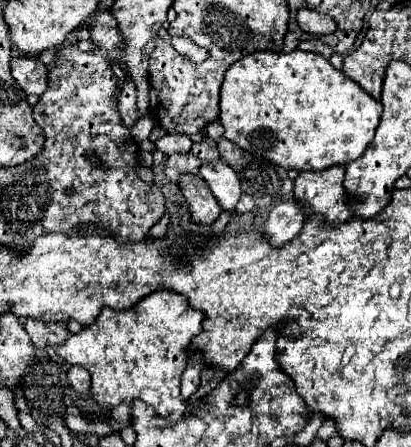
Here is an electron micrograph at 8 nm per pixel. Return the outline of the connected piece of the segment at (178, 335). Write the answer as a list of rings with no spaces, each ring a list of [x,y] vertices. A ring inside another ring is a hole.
[[[157,291],[123,311],[105,307],[95,323],[71,335],[57,347],[57,353],[69,365],[81,365],[89,371],[91,399],[103,411],[141,399],[155,407],[161,417],[179,421],[185,413],[185,399],[179,393],[181,373],[189,361],[187,347],[191,339],[199,335],[201,321],[203,313],[191,309],[183,295]]]

